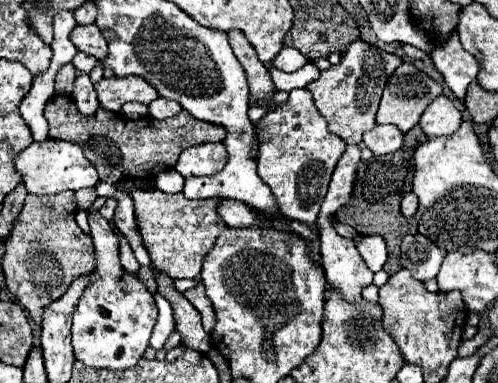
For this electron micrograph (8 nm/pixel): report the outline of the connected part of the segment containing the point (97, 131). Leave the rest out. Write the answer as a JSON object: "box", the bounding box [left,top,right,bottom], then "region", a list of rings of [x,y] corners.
{"box":[44,96,226,184],"region":[[[54,96],[44,108],[44,116],[50,124],[50,138],[76,142],[84,150],[86,158],[96,166],[100,180],[108,184],[118,184],[120,180],[136,178],[152,182],[160,170],[172,168],[178,162],[182,150],[196,144],[222,142],[226,138],[222,126],[196,120],[186,110],[182,110],[180,116],[166,120],[156,120],[152,116],[140,120],[126,120],[120,114],[100,108],[92,120],[84,120],[72,96]]]}

